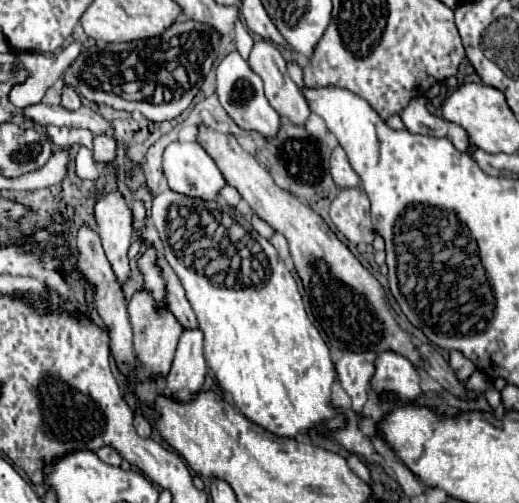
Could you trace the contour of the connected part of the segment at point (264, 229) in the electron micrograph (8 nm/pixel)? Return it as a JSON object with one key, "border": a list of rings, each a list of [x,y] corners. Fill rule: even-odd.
{"border":[[[253,216],[253,228],[259,232],[259,236],[263,236],[263,238],[271,238],[273,234],[275,234],[275,230],[265,222],[265,220],[261,220],[259,216]]]}

